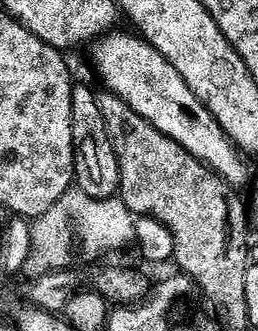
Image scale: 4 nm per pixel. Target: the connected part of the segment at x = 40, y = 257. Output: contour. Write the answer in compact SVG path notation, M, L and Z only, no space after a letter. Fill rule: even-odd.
M79 188L69 189L46 215L34 218L30 222L31 250L22 269L22 276L31 280L64 270L73 251L74 227L84 251L91 257L99 257L105 251L117 251L134 244L134 223L133 213L120 196L99 200L91 198Z

